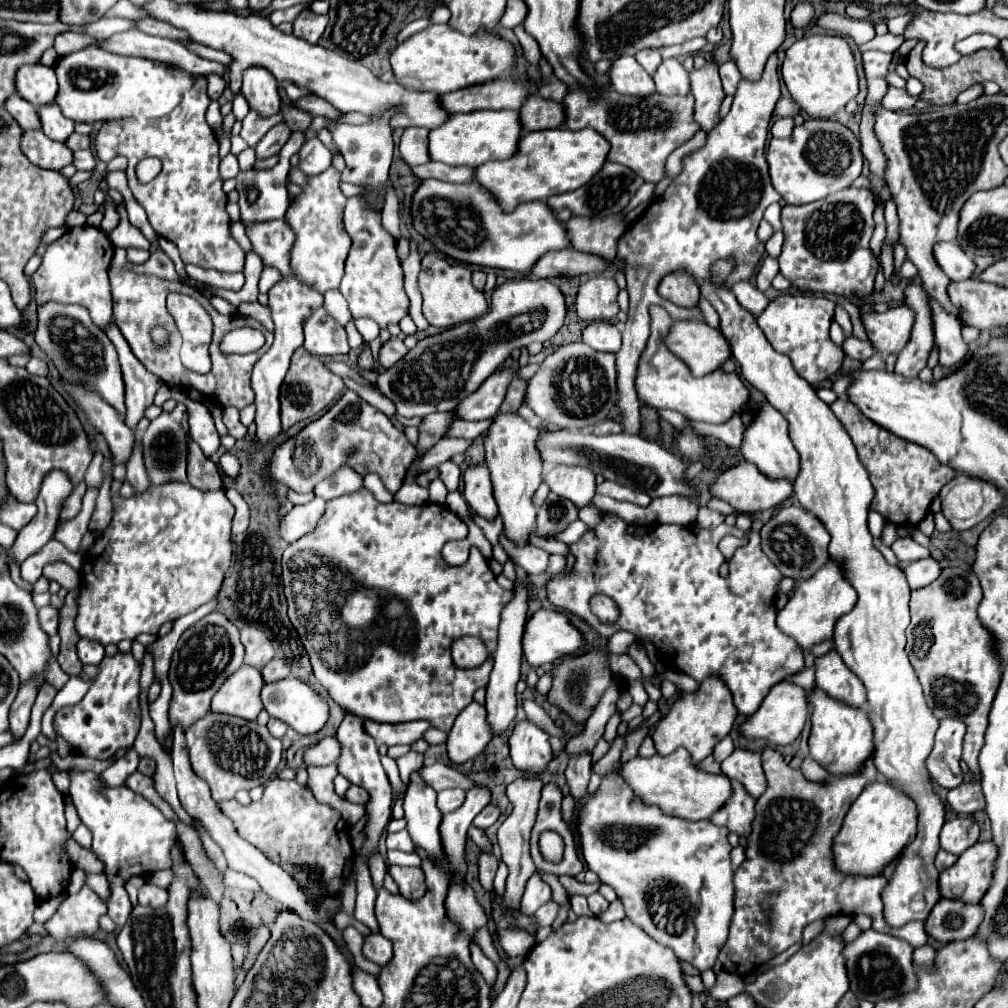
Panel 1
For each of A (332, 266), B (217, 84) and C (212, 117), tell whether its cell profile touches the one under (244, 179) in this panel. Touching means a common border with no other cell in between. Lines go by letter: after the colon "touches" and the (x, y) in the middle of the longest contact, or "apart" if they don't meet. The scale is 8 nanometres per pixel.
A: touches (287, 209)
B: apart
C: apart

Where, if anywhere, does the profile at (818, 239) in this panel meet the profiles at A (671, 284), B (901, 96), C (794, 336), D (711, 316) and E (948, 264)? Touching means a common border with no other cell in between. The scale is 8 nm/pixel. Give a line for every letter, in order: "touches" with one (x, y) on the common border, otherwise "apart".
A: apart
B: apart
C: touches (809, 293)
D: apart
E: apart

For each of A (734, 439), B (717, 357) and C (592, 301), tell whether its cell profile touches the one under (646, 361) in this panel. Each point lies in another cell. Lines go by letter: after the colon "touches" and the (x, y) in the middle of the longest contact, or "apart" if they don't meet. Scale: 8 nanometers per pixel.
A: touches (711, 423)
B: touches (682, 360)
C: apart

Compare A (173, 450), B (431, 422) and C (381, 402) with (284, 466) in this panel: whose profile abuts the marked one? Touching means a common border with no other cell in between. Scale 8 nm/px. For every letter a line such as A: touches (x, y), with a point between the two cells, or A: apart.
A: apart
B: touches (415, 453)
C: touches (370, 403)

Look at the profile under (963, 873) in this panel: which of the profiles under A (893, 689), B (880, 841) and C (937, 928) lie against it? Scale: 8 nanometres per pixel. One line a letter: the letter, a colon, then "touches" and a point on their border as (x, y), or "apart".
A: touches (938, 885)
B: apart
C: touches (959, 900)

